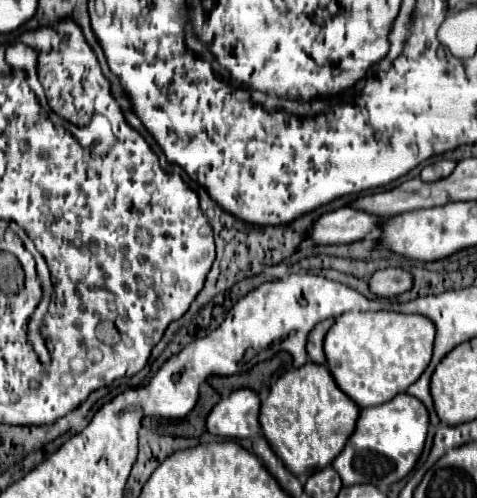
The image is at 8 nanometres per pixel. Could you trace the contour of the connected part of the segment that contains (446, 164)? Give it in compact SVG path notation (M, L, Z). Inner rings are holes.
M436 161L436 163L430 163L430 165L426 165L426 167L422 169L420 179L422 179L422 181L438 181L438 179L450 175L454 167L456 167L454 161Z

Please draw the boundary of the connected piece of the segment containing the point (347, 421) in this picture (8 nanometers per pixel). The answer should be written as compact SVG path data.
M306 363L278 377L260 405L260 429L272 451L292 475L306 481L312 473L328 467L344 449L358 419L358 407L334 383L324 365Z

